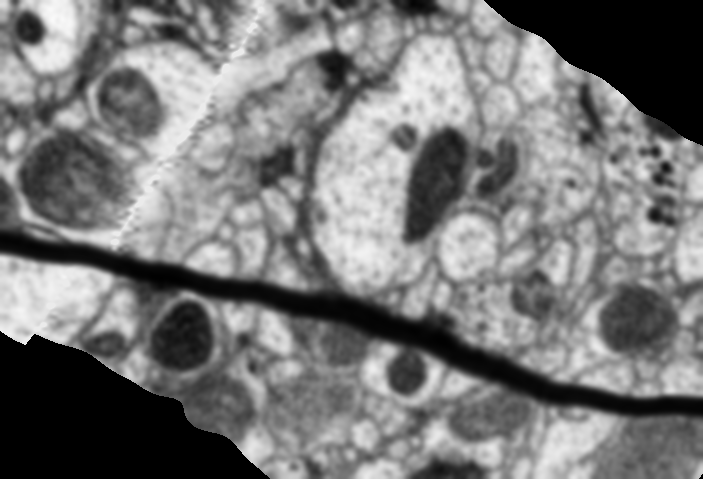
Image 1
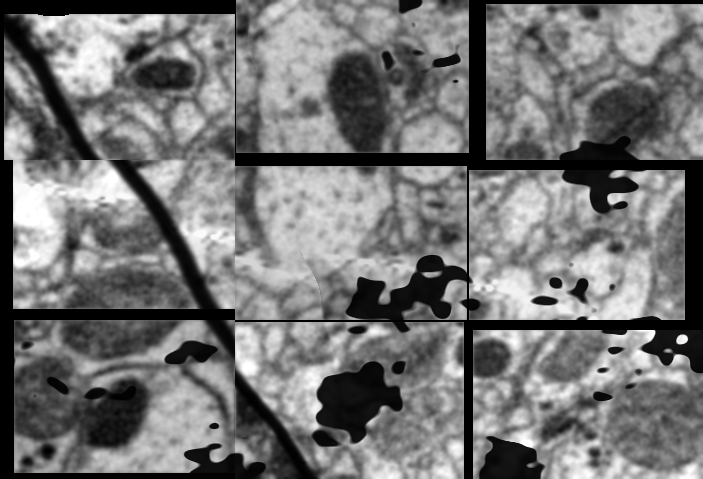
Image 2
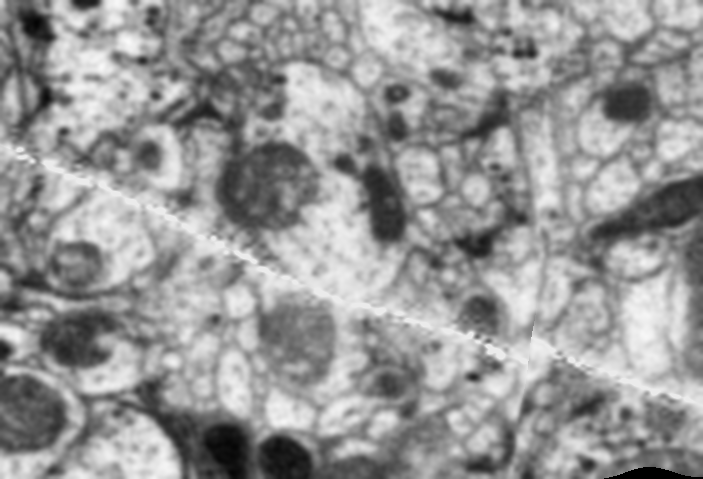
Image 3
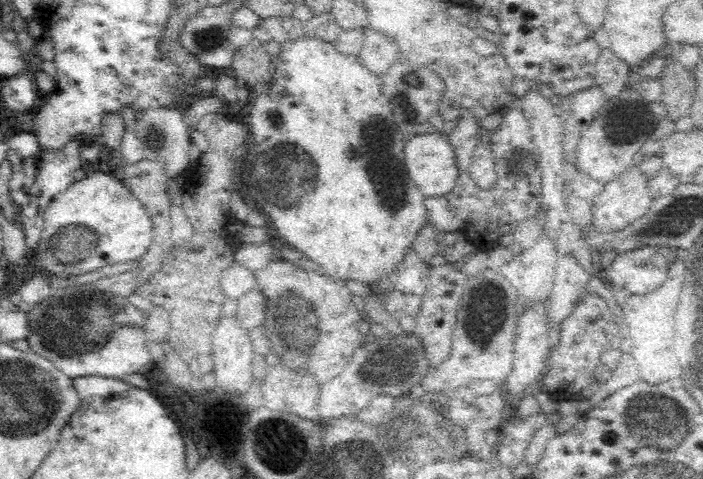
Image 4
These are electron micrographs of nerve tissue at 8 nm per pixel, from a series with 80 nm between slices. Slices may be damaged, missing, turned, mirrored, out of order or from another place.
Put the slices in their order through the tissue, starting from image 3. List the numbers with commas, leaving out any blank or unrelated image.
3, 4, 1, 2

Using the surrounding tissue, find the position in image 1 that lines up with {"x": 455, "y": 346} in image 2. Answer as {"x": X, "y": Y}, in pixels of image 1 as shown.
{"x": 392, "y": 351}

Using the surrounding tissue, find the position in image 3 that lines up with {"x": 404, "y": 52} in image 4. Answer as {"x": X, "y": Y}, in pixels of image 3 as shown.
{"x": 396, "y": 62}

